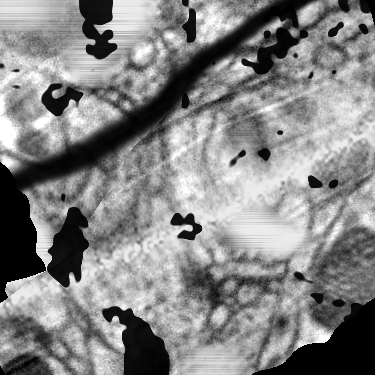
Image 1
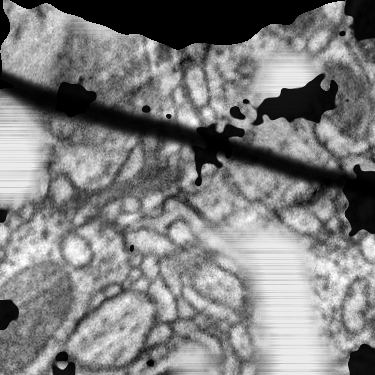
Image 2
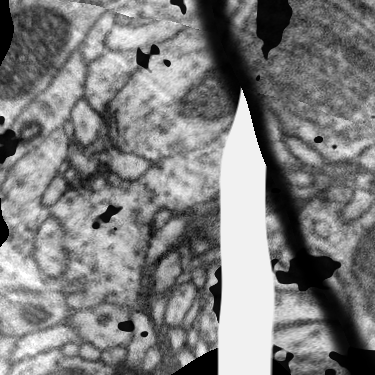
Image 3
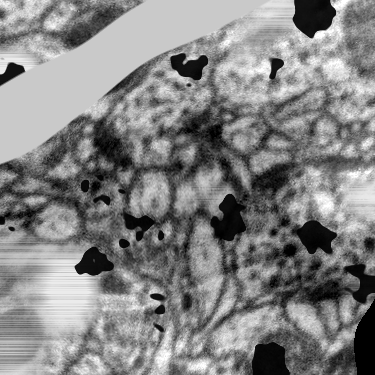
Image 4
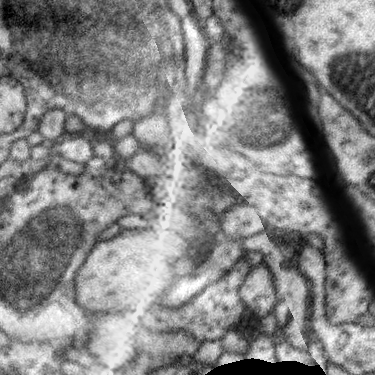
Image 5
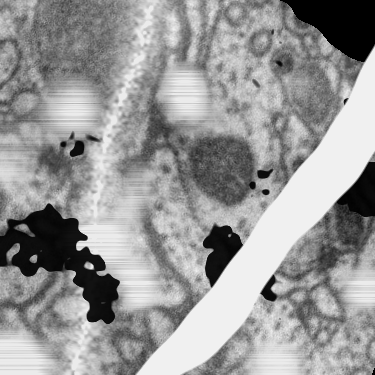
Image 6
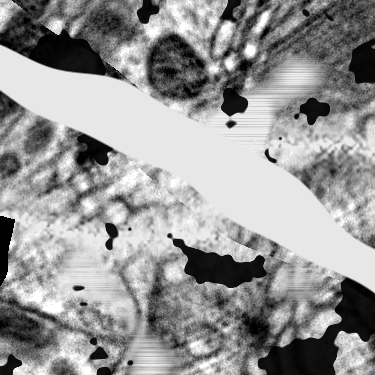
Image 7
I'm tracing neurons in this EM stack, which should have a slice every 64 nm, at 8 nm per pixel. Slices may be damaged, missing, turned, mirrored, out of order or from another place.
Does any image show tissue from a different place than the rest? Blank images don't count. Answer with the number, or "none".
4

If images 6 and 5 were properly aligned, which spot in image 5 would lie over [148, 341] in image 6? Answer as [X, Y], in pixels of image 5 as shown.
[264, 267]

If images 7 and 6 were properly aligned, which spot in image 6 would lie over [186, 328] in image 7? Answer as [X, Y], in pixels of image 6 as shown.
[142, 337]

